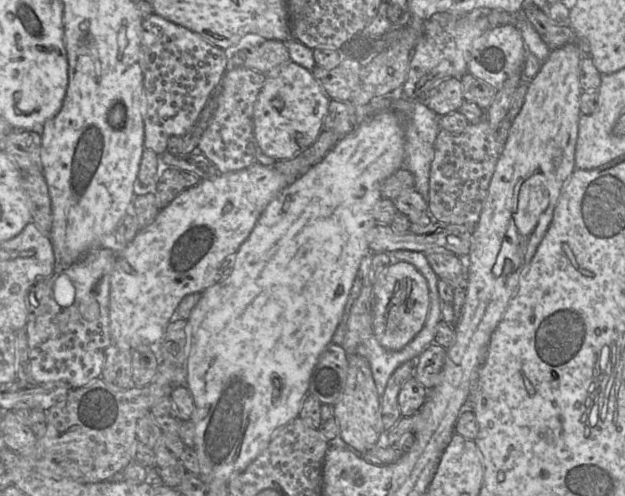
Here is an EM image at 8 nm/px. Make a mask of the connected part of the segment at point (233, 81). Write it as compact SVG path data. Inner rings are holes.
M228 68L215 91L216 107L203 132L197 151L209 159L221 174L239 171L257 163L259 149L253 131L253 112L265 80L266 75L249 68Z

